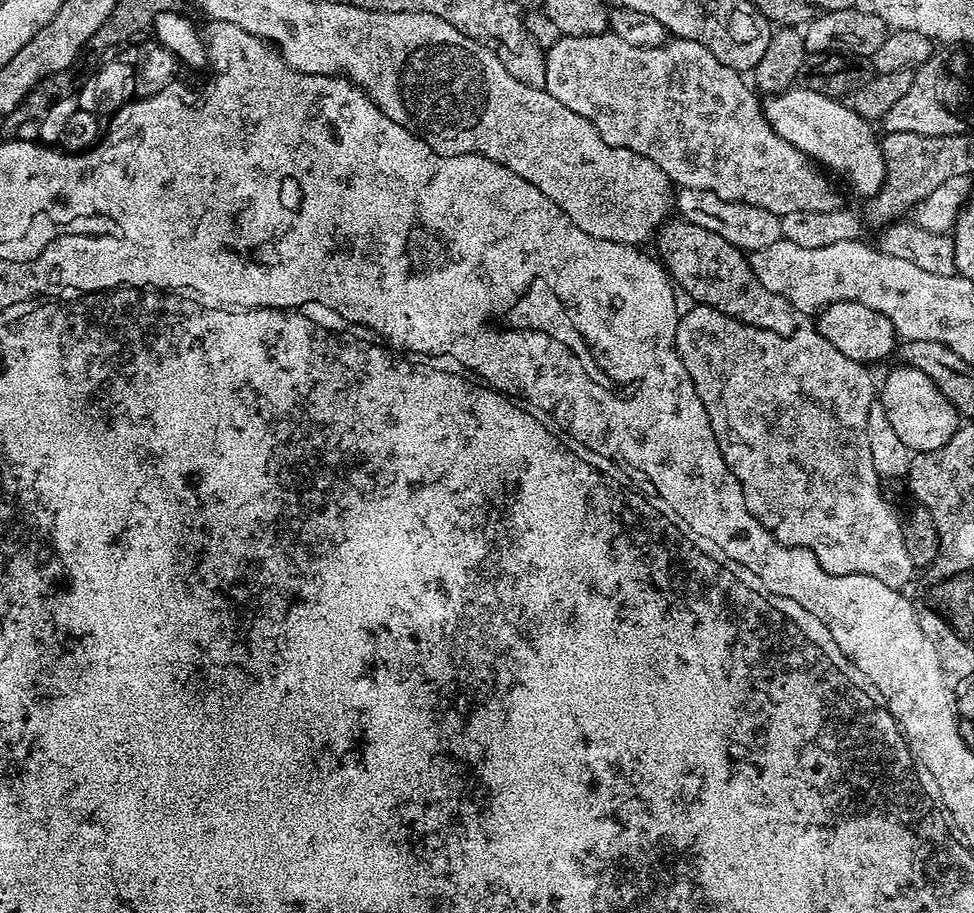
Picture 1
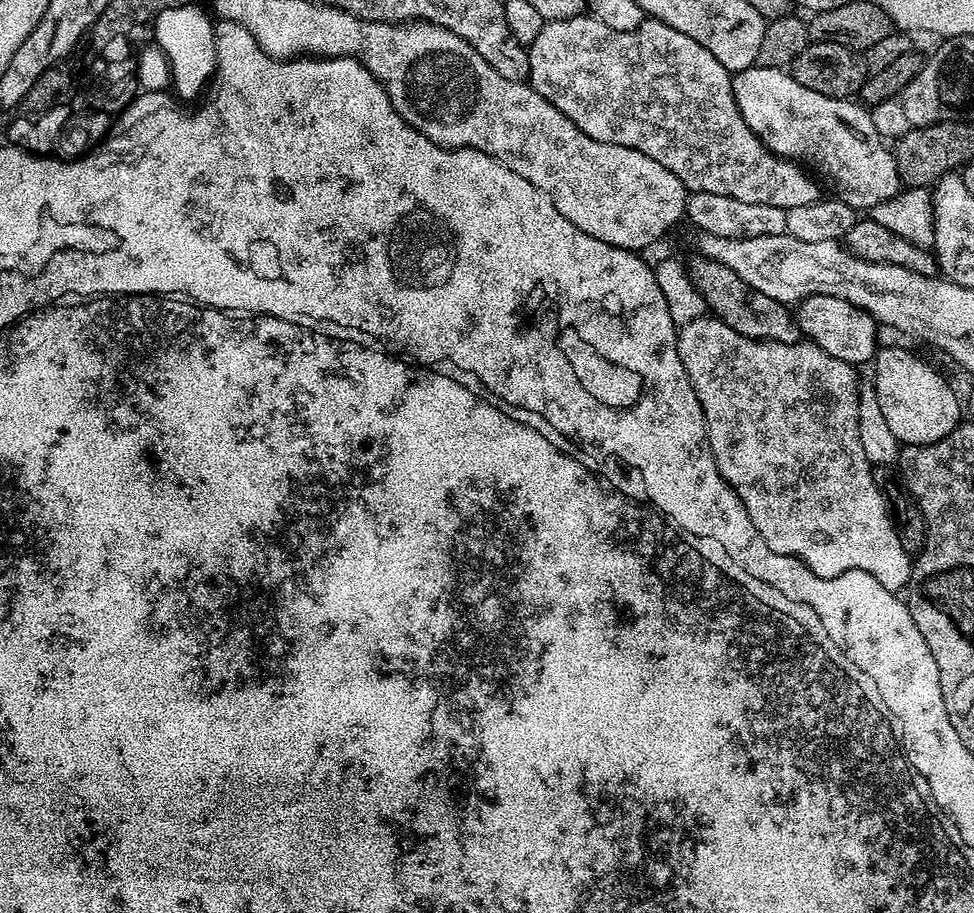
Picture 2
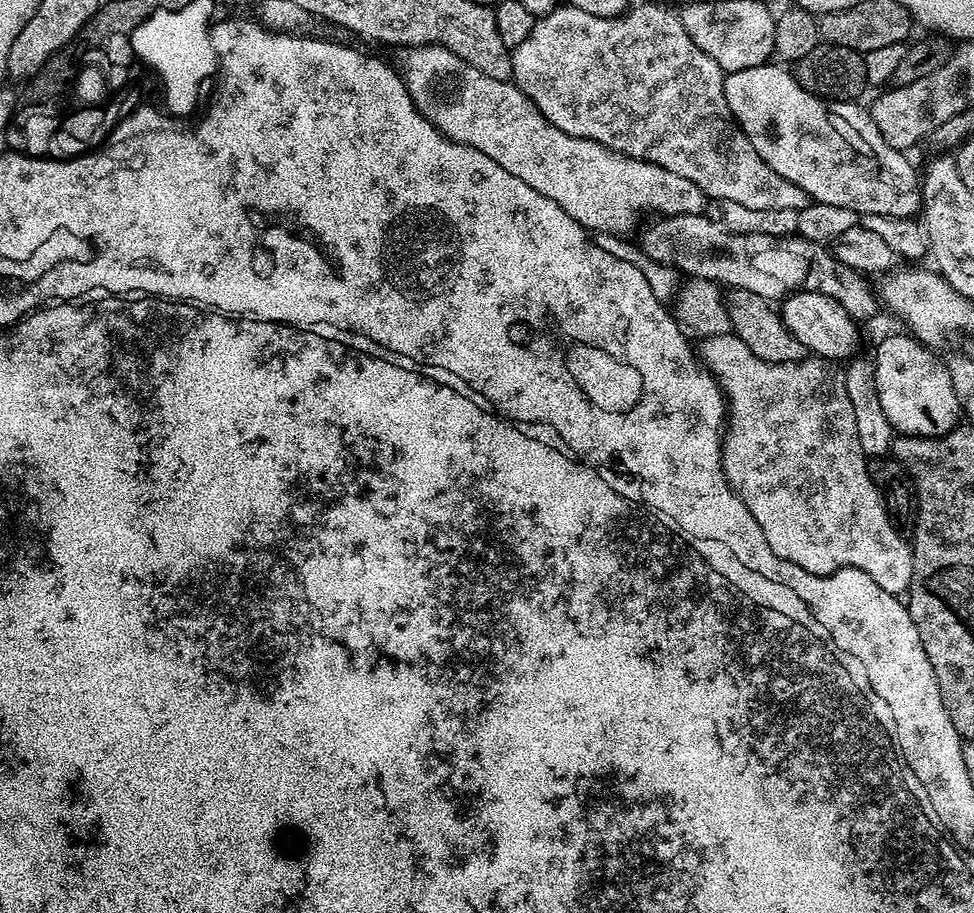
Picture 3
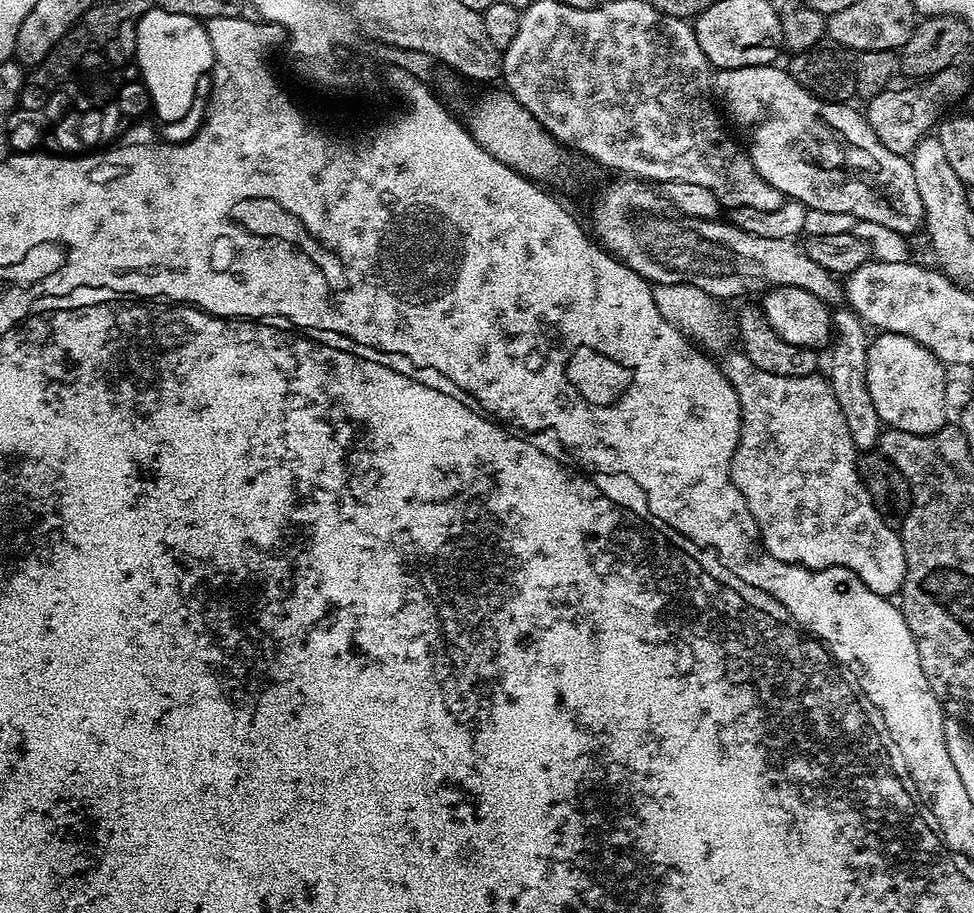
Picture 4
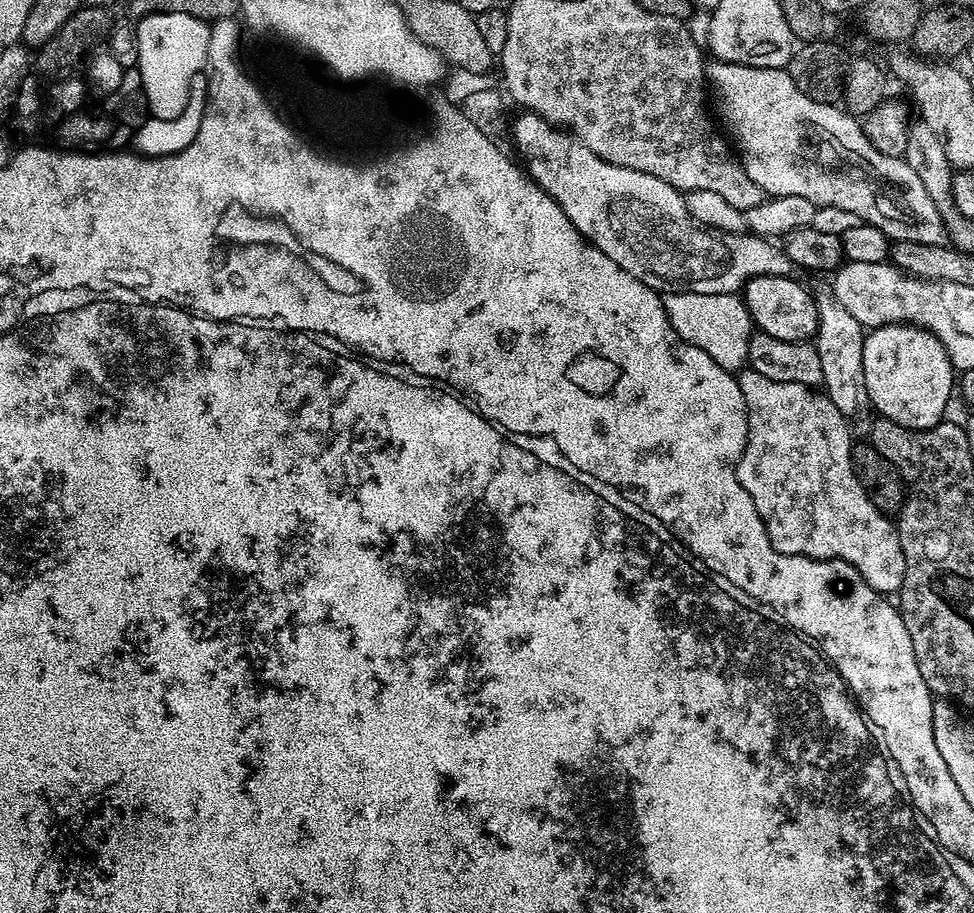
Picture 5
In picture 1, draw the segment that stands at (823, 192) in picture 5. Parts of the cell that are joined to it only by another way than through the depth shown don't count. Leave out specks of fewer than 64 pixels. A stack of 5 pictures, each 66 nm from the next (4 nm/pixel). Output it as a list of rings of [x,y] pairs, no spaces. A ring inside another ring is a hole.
[[[793,86],[787,92],[772,94],[763,101],[764,117],[770,122],[770,126],[786,142],[790,142],[798,150],[802,150],[812,160],[822,165],[825,169],[837,172],[848,179],[848,184],[863,198],[871,198],[882,186],[884,181],[884,159],[880,153],[880,140],[872,133],[873,125],[863,120],[847,103],[831,96],[823,96],[814,90],[806,90],[799,86]]]

